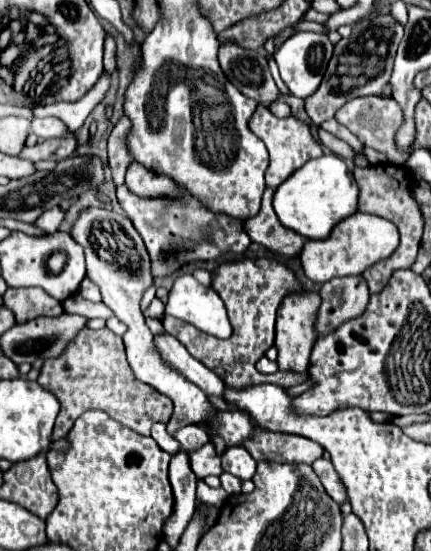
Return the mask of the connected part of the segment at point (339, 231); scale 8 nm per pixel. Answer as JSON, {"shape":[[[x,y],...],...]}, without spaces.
{"shape":[[[357,212],[349,218],[345,218],[343,222],[339,222],[333,228],[333,232],[329,234],[329,238],[309,240],[301,250],[301,266],[303,266],[305,276],[311,282],[325,284],[337,276],[363,274],[369,266],[373,266],[381,258],[389,258],[389,254],[393,254],[393,250],[397,250],[397,246],[399,246],[399,234],[397,234],[397,226],[393,226],[393,222],[389,222],[381,216],[375,216],[375,214]]]}

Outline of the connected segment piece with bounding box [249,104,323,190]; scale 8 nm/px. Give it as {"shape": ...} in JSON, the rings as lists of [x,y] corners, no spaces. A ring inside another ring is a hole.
{"shape":[[[257,106],[257,110],[253,112],[251,120],[249,120],[249,130],[265,142],[267,150],[269,150],[269,168],[265,172],[265,184],[271,190],[277,190],[277,186],[289,178],[297,168],[301,168],[305,162],[319,158],[323,154],[321,144],[313,138],[311,134],[311,126],[299,118],[295,118],[293,114],[289,118],[277,118],[269,112],[267,106]]]}

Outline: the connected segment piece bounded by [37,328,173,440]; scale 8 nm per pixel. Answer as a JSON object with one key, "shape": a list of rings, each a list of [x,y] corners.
{"shape":[[[109,328],[81,330],[79,336],[69,344],[65,354],[43,362],[37,382],[45,390],[53,392],[61,402],[61,412],[55,422],[53,440],[67,436],[69,430],[73,428],[73,422],[83,412],[95,408],[105,410],[113,420],[121,422],[123,426],[143,436],[149,436],[153,424],[157,422],[167,424],[169,414],[173,414],[173,402],[169,402],[169,398],[165,398],[161,392],[153,390],[151,386],[145,386],[133,376],[131,366],[125,358],[125,342]]]}

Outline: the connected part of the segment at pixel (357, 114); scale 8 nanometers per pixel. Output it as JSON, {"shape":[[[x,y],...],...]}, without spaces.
{"shape":[[[367,96],[365,98],[355,98],[353,100],[353,110],[351,110],[351,102],[347,102],[343,108],[339,108],[339,112],[335,114],[337,122],[347,126],[365,146],[377,150],[377,152],[383,152],[387,156],[387,160],[391,164],[407,164],[409,156],[401,154],[401,150],[397,150],[397,144],[395,144],[395,136],[397,136],[397,130],[401,128],[401,122],[405,122],[405,114],[401,114],[401,106],[397,106],[397,102],[393,100],[375,100],[375,102],[367,102]]]}

